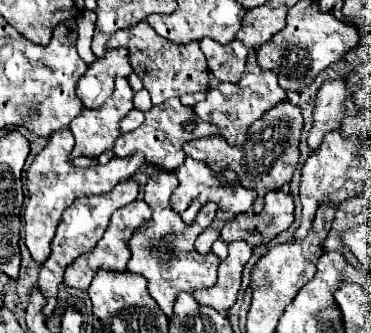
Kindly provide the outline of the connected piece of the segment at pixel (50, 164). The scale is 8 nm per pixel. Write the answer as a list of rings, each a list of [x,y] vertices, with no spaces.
[[[58,130],[52,134],[44,150],[34,158],[26,172],[28,180],[28,204],[24,210],[24,220],[26,220],[26,246],[36,260],[36,264],[44,264],[46,258],[50,256],[50,242],[54,238],[56,226],[60,222],[60,216],[64,208],[68,208],[76,198],[80,196],[90,196],[90,194],[106,194],[110,192],[118,182],[124,178],[134,178],[136,174],[142,172],[146,166],[144,154],[130,154],[126,158],[112,158],[106,166],[98,164],[94,168],[76,168],[74,164],[68,162],[68,154],[74,148],[74,138],[70,130]]]

